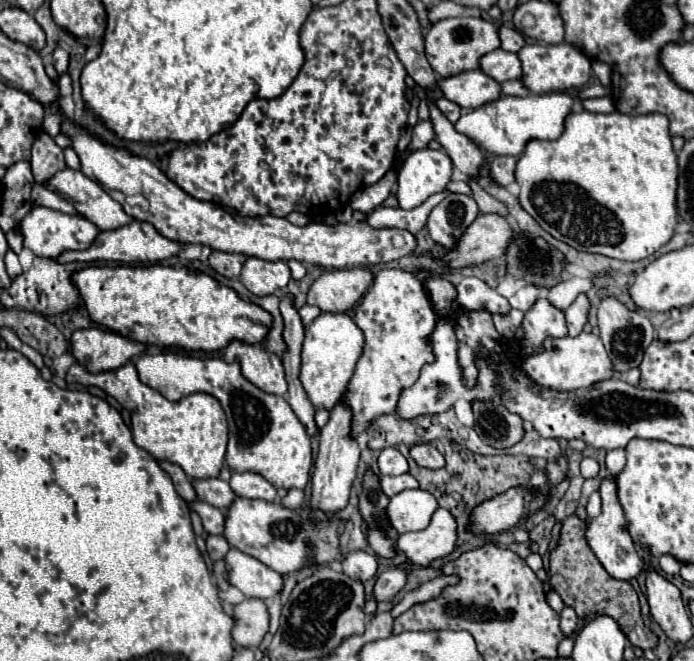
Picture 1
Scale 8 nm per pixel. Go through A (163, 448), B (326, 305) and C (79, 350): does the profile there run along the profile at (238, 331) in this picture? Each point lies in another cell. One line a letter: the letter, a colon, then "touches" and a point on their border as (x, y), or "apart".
A: apart
B: apart
C: touches (129, 338)

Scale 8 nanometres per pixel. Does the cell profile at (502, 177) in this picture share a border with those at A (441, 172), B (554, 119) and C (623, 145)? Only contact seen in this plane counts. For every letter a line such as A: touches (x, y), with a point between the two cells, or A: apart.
A: apart
B: touches (505, 155)
C: touches (514, 169)

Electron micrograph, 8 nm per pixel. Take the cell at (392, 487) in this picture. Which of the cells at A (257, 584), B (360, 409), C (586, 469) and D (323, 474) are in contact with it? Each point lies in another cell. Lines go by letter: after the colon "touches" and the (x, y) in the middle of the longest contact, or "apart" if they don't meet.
A: apart
B: apart
C: apart
D: apart

